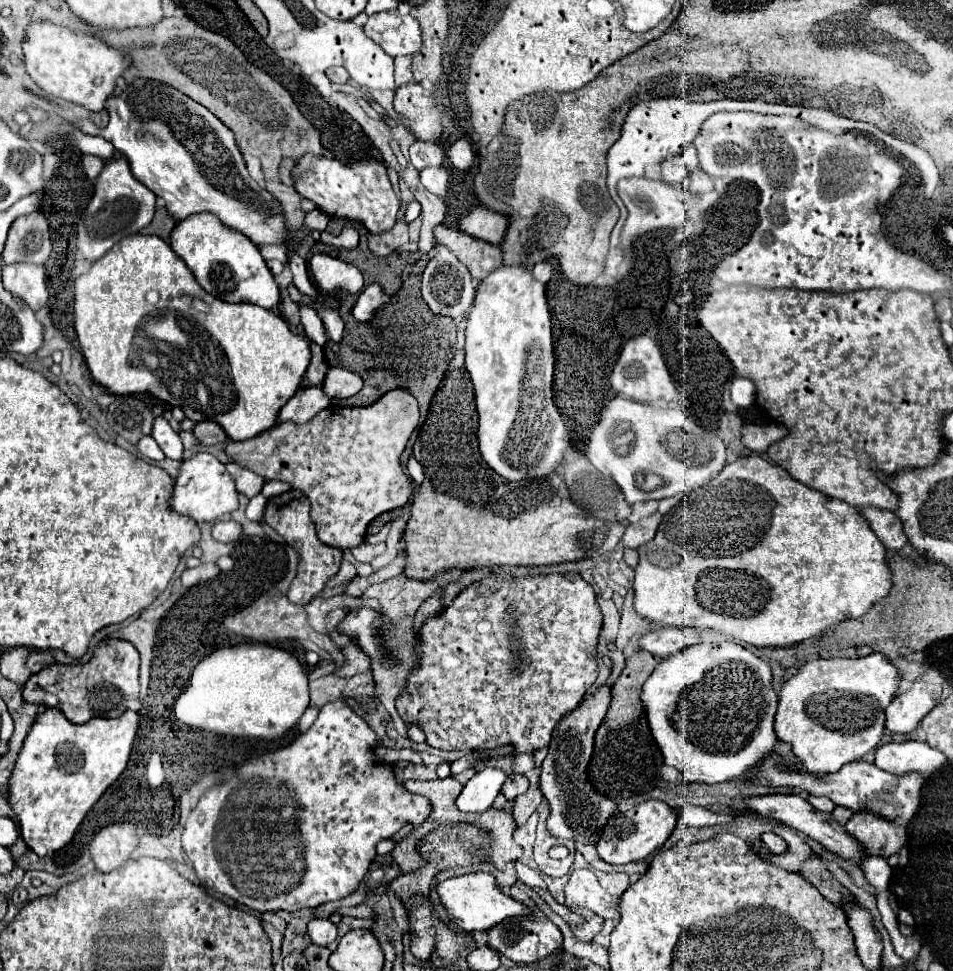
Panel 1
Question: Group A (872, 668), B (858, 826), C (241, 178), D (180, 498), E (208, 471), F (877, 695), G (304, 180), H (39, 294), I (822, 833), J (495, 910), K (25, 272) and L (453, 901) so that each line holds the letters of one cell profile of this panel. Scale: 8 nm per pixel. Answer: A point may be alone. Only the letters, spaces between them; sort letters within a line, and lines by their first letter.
A F
B
C
D E
G
H K
I
J L

